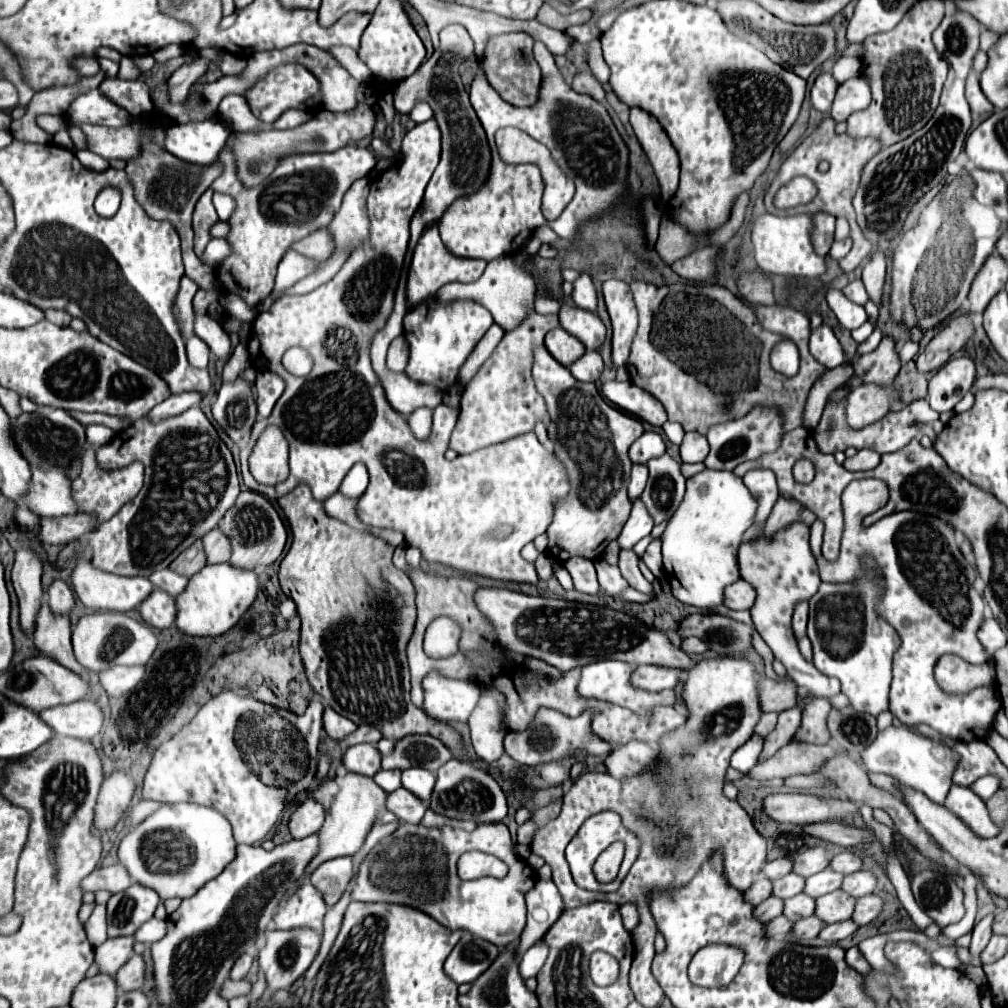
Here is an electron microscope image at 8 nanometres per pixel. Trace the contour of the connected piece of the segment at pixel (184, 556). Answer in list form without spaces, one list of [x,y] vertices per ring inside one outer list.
[[[194,543],[192,547],[188,547],[186,551],[182,551],[172,563],[170,563],[170,569],[176,571],[178,575],[186,575],[186,577],[192,577],[196,575],[202,567],[206,565],[206,557],[204,557],[204,551],[202,551],[202,543]]]

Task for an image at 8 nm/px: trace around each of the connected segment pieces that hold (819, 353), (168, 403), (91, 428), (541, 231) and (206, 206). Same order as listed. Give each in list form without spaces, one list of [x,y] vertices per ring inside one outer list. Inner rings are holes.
[[[822,325],[820,329],[812,331],[810,353],[820,363],[824,363],[826,369],[834,369],[834,367],[844,363],[844,351],[842,351],[838,339],[834,337],[834,333],[832,333],[832,329],[828,325]]]
[[[182,393],[182,395],[172,395],[166,401],[158,403],[158,407],[154,407],[148,413],[148,421],[152,423],[160,423],[164,419],[176,417],[180,413],[184,413],[186,409],[190,409],[192,405],[198,405],[202,401],[202,395],[194,395],[194,393]]]
[[[88,425],[86,427],[86,439],[94,447],[106,445],[112,437],[114,437],[114,431],[110,427],[106,427],[106,425]]]
[[[548,225],[538,227],[538,229],[534,231],[534,237],[538,237],[542,243],[548,243],[548,245],[552,245],[552,243],[558,239],[558,235],[556,235]]]
[[[212,189],[204,191],[204,195],[198,199],[196,203],[196,209],[194,209],[194,221],[192,221],[192,227],[194,227],[194,251],[196,255],[200,257],[206,243],[210,241],[210,235],[208,235],[208,229],[210,225],[214,225],[218,221],[218,215],[216,215],[216,209],[212,205]]]

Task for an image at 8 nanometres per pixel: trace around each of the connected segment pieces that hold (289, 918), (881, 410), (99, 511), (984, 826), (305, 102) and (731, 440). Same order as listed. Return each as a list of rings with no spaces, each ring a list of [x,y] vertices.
[[[304,881],[290,897],[286,897],[278,907],[278,917],[274,919],[276,929],[294,929],[294,927],[318,927],[322,929],[322,919],[326,913],[326,903],[322,895]]]
[[[864,383],[848,395],[848,425],[852,429],[862,429],[874,421],[880,421],[890,411],[892,401],[898,401],[898,391],[894,387],[880,387],[876,383]]]
[[[88,447],[82,455],[82,471],[78,477],[78,485],[72,483],[72,497],[78,503],[80,513],[88,513],[90,517],[96,517],[98,521],[108,521],[114,517],[128,501],[132,501],[144,483],[144,465],[142,463],[130,463],[130,467],[122,467],[116,471],[102,471],[96,467],[94,449]]]
[[[952,785],[944,805],[954,811],[954,815],[966,823],[978,837],[982,839],[990,839],[994,835],[998,835],[998,827],[996,823],[990,819],[988,809],[984,805],[984,801],[968,787],[958,787]]]
[[[288,63],[288,65],[276,67],[262,81],[258,81],[244,97],[248,99],[252,113],[268,125],[272,125],[288,109],[316,111],[322,107],[322,95],[318,91],[318,79],[306,67],[302,67],[298,63]]]
[[[754,407],[742,419],[734,419],[734,421],[710,427],[710,431],[708,431],[710,453],[704,459],[704,465],[708,469],[726,469],[726,471],[732,471],[742,461],[750,461],[750,459],[760,457],[762,453],[774,451],[774,447],[778,447],[782,435],[784,435],[784,431],[782,431],[782,423],[780,423],[778,411],[764,409],[764,407]]]

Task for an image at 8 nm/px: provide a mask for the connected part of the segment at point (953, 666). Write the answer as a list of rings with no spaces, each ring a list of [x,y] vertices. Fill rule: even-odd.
[[[944,655],[936,663],[936,683],[944,693],[968,693],[982,685],[994,683],[994,667],[990,663],[972,665],[956,655]]]

